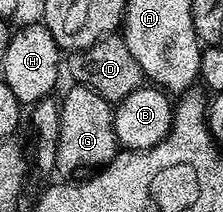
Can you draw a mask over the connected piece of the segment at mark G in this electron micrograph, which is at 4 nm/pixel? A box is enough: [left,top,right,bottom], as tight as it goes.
[54,83,121,178]

